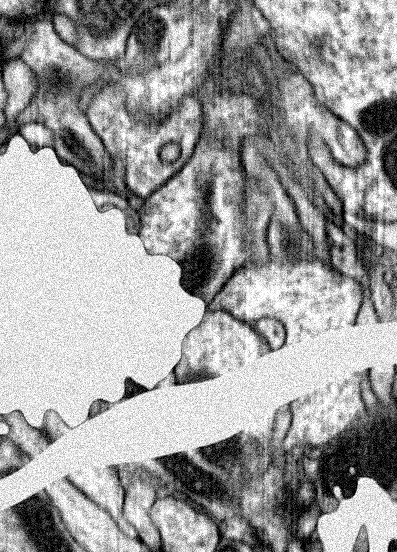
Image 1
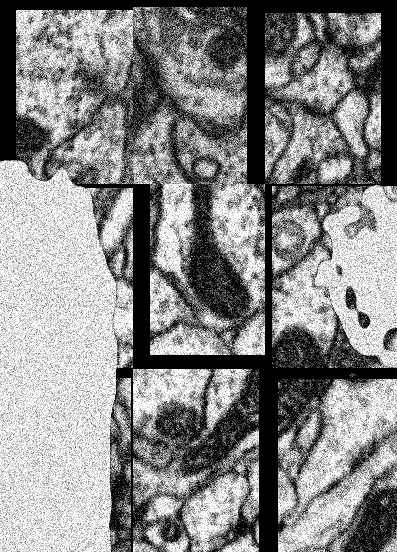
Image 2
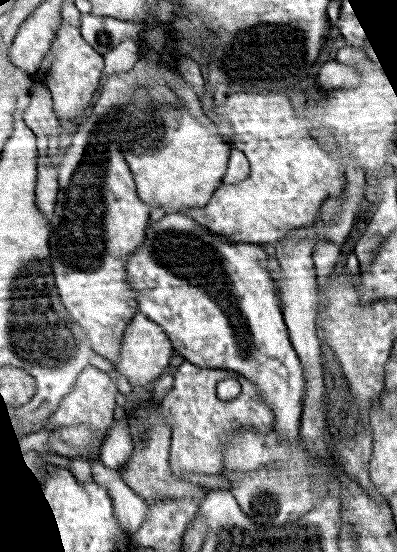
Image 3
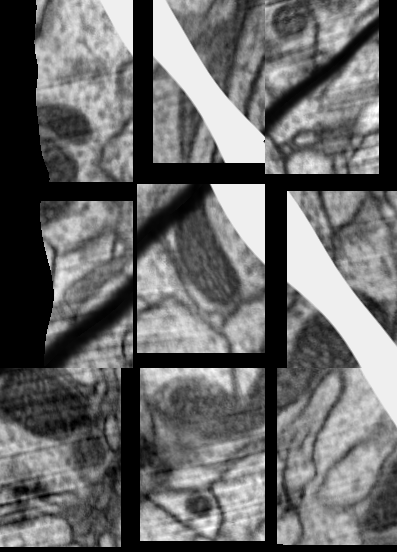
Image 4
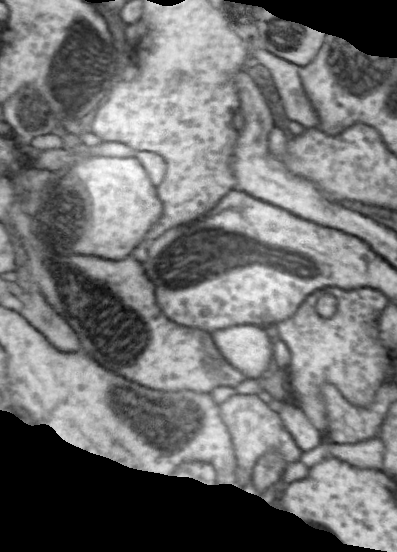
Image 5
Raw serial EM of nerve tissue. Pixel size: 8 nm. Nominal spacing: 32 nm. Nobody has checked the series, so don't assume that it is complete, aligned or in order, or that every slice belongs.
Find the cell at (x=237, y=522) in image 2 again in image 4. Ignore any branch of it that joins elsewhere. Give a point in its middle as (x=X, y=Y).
(x=252, y=491)

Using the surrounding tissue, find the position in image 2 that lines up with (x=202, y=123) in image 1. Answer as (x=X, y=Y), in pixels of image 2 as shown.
(x=169, y=148)

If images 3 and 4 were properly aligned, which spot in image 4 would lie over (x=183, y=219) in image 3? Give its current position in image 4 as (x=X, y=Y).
(x=195, y=298)

